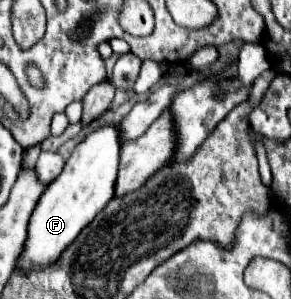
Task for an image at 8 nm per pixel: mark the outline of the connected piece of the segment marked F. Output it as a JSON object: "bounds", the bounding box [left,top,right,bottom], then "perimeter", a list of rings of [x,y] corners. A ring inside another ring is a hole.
{"bounds":[16,125,120,269],"perimeter":[[[106,125],[90,135],[72,151],[60,177],[56,177],[40,197],[28,225],[28,239],[16,261],[18,269],[40,269],[52,265],[58,255],[78,237],[78,233],[106,207],[114,197],[120,161],[120,127]]]}

